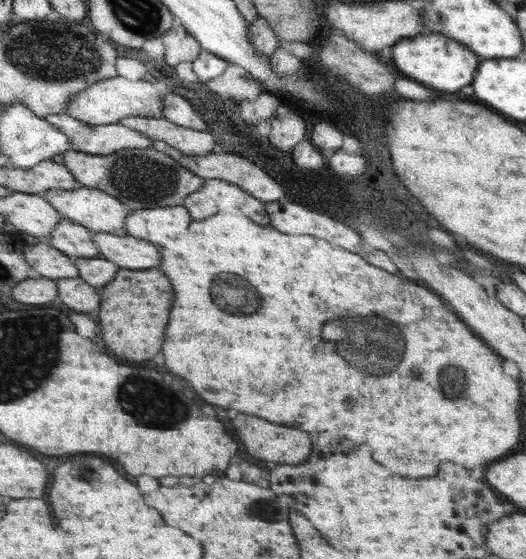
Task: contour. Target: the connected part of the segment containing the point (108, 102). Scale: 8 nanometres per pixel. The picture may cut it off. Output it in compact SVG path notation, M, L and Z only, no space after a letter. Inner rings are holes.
M117 76L109 80L99 80L87 87L85 91L75 95L74 99L70 100L70 106L66 108L66 113L77 120L95 126L117 124L121 119L130 116L160 119L165 110L163 97L159 93L159 89L149 81L129 81Z

